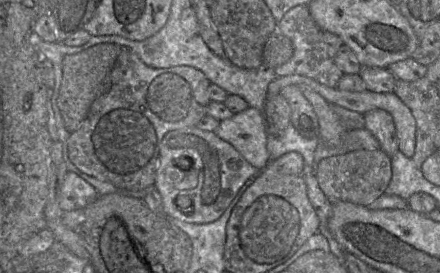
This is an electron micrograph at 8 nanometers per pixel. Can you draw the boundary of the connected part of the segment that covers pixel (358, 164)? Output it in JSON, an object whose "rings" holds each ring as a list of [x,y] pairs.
{"rings":[[[358,150],[322,159],[316,178],[326,198],[334,203],[346,201],[368,207],[385,194],[392,177],[390,157],[382,150]]]}

